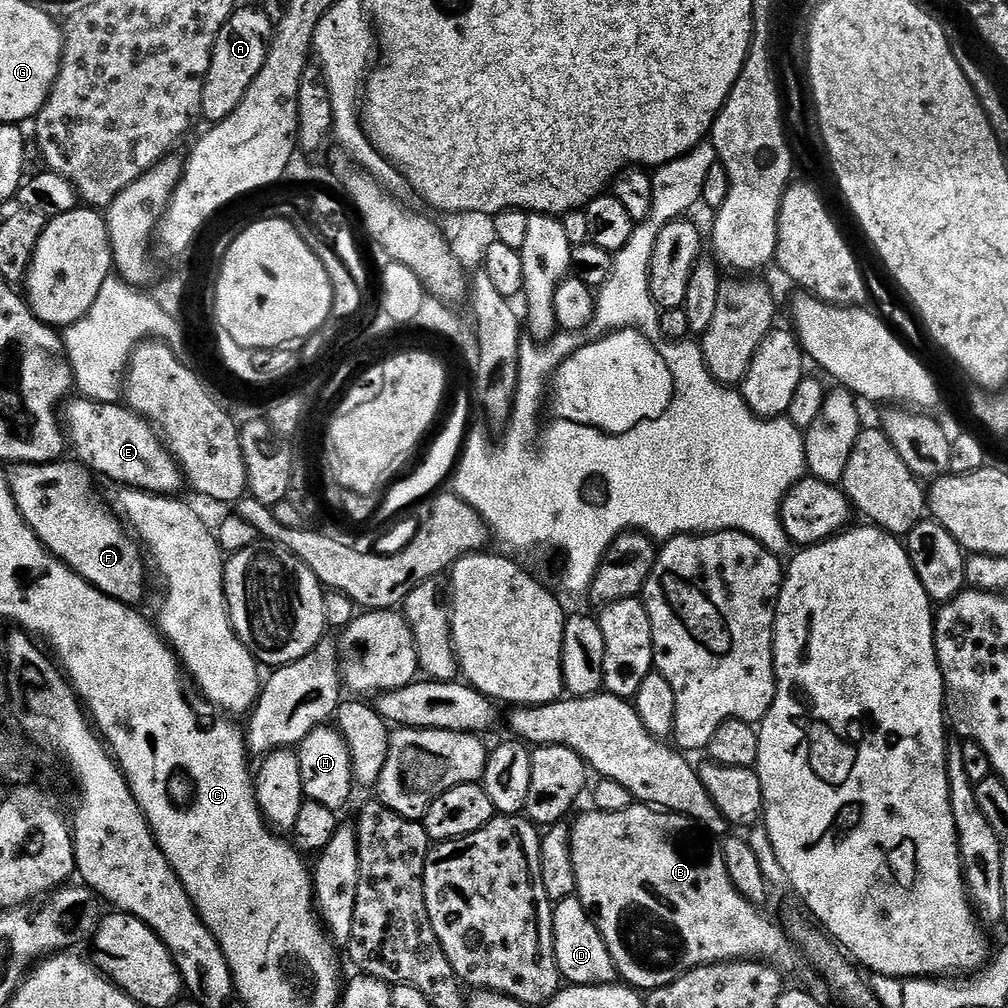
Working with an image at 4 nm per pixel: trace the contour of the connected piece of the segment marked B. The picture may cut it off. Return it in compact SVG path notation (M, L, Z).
M633 806L621 812L591 811L586 813L576 825L573 823L570 828L572 861L576 875L576 896L582 901L592 919L595 920L596 928L602 934L602 938L610 950L617 973L622 977L623 983L637 990L651 990L665 988L668 984L673 984L678 977L685 976L687 972L692 972L696 968L703 968L705 964L759 958L764 962L775 962L777 965L785 966L784 964L790 963L792 959L797 959L797 949L788 939L788 933L784 931L783 927L779 923L771 924L760 913L761 909L740 895L734 882L730 882L730 874L726 870L726 862L724 861L723 847L712 841L714 836L711 831L705 830L689 816L679 816L676 812L657 810L652 806Z

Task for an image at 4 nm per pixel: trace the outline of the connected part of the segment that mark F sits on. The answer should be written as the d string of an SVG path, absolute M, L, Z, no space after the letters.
M64 463L14 464L7 469L8 485L22 518L34 530L34 534L43 542L44 547L53 556L63 560L86 583L93 584L98 591L112 596L115 600L121 600L123 604L137 605L137 601L144 596L145 557L142 555L141 545L130 535L125 521L96 497L96 492L92 489L93 473L82 463Z

